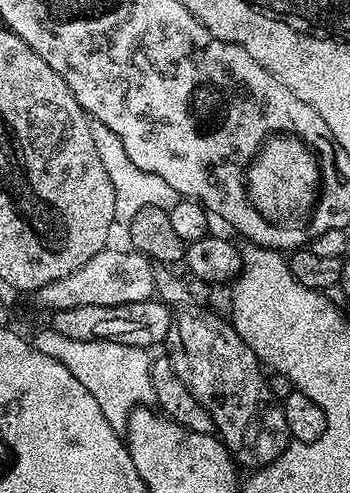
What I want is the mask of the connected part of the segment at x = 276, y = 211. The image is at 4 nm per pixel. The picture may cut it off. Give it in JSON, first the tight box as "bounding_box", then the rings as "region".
{"bounding_box":[245,135,320,222],"region":[[[272,135],[250,161],[245,172],[245,192],[250,207],[270,222],[287,220],[293,214],[308,213],[316,203],[320,167],[316,155],[293,135]]]}

